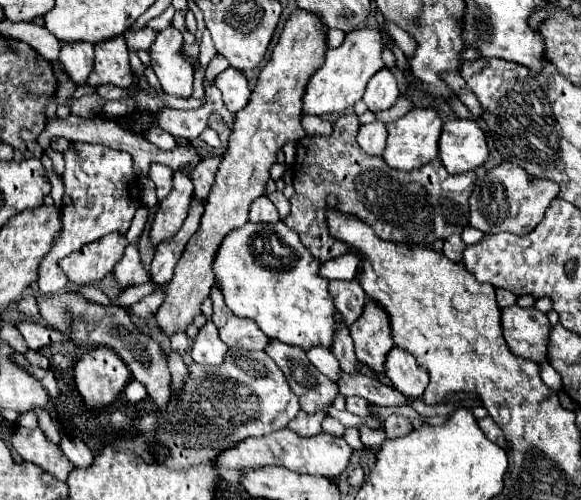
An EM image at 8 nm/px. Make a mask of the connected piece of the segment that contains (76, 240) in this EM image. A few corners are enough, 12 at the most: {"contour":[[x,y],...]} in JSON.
{"contour":[[70,143],[62,237],[38,287],[68,285],[58,261],[126,233],[140,205],[126,151]]}

